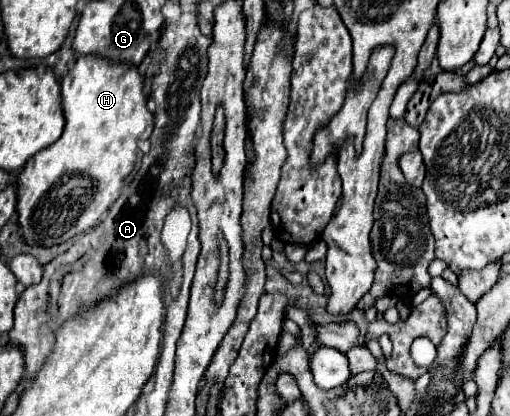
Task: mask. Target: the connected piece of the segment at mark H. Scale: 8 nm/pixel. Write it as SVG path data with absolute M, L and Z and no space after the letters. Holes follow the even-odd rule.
M77 58L75 66L69 70L69 74L61 80L61 98L63 98L63 112L65 112L65 130L61 138L37 152L33 158L29 158L27 168L17 176L17 222L23 230L23 240L29 246L55 246L63 244L69 238L83 234L91 226L97 224L97 220L109 210L109 206L119 198L121 188L127 184L129 176L135 170L137 154L139 154L139 142L147 140L153 132L153 114L147 110L147 98L143 94L143 78L137 72L135 66L105 66L105 62L97 62L97 58ZM81 172L91 176L95 180L95 192L91 200L81 206L81 210L73 208L53 208L53 202L45 198L45 194L53 194L53 184L59 182L65 174Z

